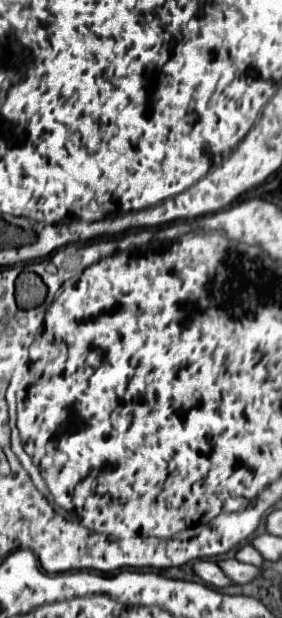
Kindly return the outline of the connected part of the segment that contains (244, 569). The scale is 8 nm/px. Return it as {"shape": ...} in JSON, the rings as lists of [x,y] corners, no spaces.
{"shape":[[[236,559],[220,561],[220,569],[224,569],[224,575],[228,575],[228,577],[232,579],[232,583],[250,583],[250,581],[256,579],[258,573],[260,573],[258,567],[240,563],[240,561],[236,561]]]}

